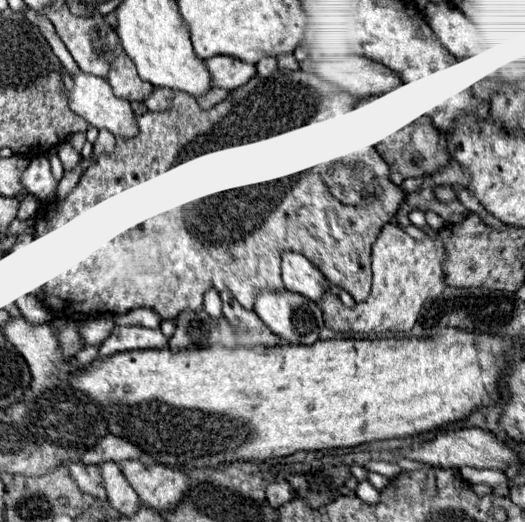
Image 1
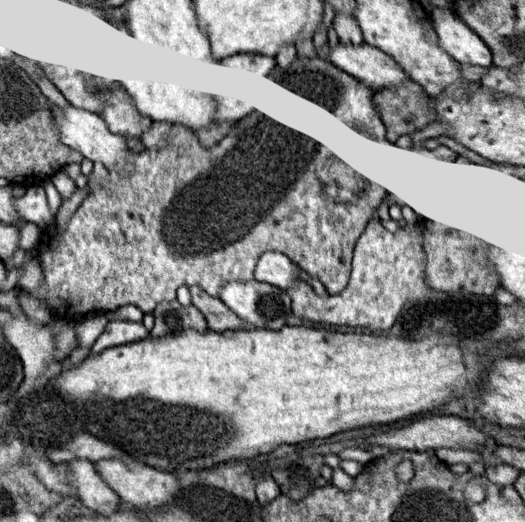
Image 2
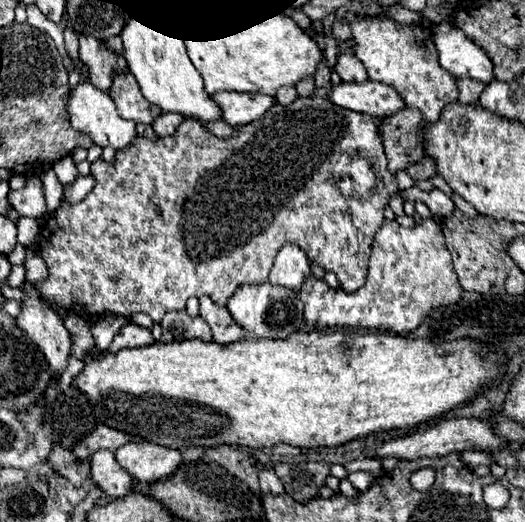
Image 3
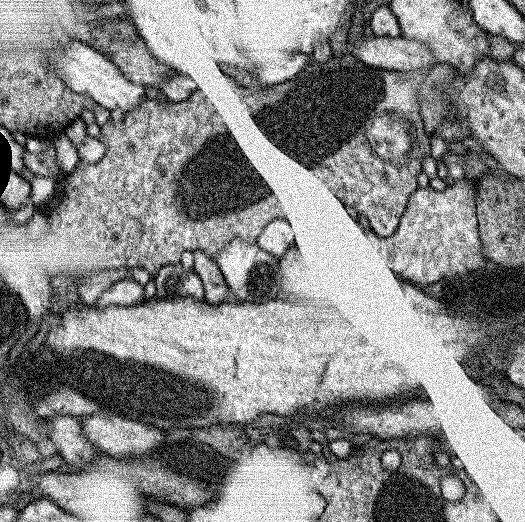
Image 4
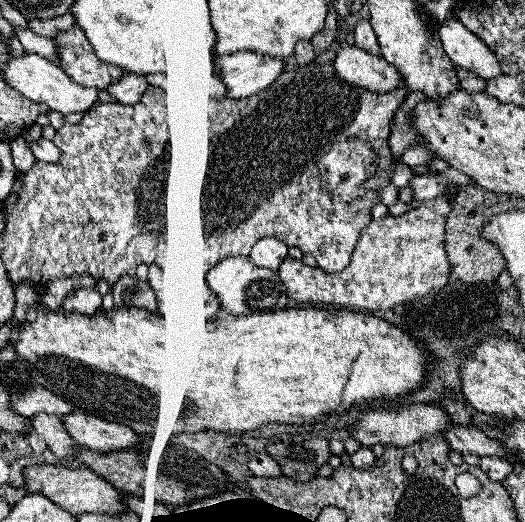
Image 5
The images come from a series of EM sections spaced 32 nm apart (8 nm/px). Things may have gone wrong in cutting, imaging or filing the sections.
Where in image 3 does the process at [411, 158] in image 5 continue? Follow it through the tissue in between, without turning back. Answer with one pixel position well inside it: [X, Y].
[428, 168]

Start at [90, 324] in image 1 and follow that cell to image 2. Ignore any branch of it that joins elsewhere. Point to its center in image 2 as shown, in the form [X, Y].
[89, 329]

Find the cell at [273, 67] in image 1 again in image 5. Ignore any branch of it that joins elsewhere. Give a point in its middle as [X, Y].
[304, 54]

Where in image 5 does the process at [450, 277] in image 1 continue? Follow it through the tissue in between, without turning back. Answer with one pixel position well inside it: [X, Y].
[475, 263]

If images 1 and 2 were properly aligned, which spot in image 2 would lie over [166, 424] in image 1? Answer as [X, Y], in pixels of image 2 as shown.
[154, 423]

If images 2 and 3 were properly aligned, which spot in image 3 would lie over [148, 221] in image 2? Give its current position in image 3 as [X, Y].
[168, 214]

